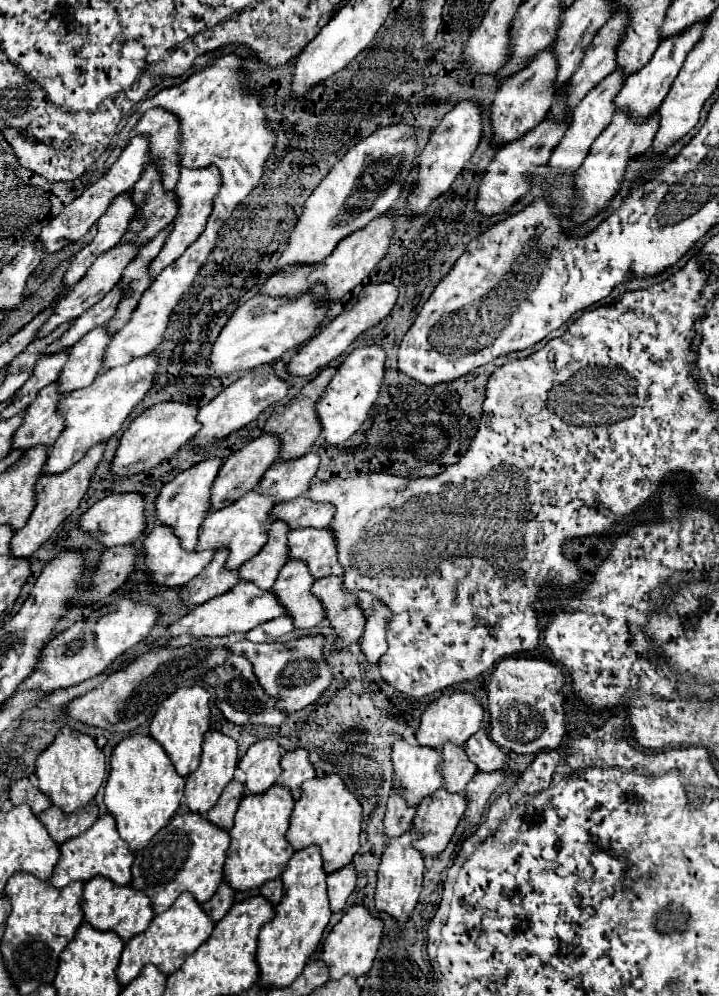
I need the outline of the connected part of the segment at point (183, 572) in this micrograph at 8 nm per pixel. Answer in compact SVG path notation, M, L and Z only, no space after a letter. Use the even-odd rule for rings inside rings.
M155 526L143 544L147 570L153 574L157 586L185 586L209 564L215 552L217 550L181 550L181 540L165 526Z

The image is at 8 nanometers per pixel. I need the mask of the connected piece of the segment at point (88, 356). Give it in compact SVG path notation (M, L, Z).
M97 326L71 348L71 356L59 374L61 392L85 388L95 380L103 368L105 348L109 346L111 338L113 334L109 334L105 326Z

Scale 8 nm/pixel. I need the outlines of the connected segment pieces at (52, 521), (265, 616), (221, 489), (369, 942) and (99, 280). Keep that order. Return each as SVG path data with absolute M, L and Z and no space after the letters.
M99 442L69 470L59 472L59 474L45 474L45 476L41 476L41 480L37 480L37 488L35 488L37 490L37 506L35 506L31 518L27 520L27 524L21 530L17 530L13 540L11 540L11 554L13 556L29 558L45 540L49 540L49 536L55 532L55 528L67 516L71 516L71 512L79 506L81 498L85 496L89 482L91 482L91 476L103 458L103 452L105 452L105 442Z
M241 580L229 592L225 592L213 600L207 600L205 604L195 606L189 614L185 614L177 622L173 622L169 626L169 634L181 636L181 634L189 632L191 636L229 636L233 632L247 632L247 630L259 626L261 622L273 620L283 614L287 614L287 610L283 608L281 602L277 602L277 596L271 590L261 592L261 588L257 588L255 584Z
M261 434L259 438L255 438L253 442L245 444L241 450L233 452L221 466L217 480L213 482L213 490L211 490L211 508L219 510L229 506L231 502L235 502L237 498L241 498L247 490L255 488L261 482L261 476L267 472L267 468L277 460L277 444L281 444L281 440L277 440L277 436L265 436Z
M361 904L351 906L343 914L343 918L333 926L333 930L329 932L329 936L323 942L323 956L321 958L329 966L331 980L337 980L345 974L361 976L361 974L369 972L369 968L375 960L375 954L379 950L379 944L381 944L381 934L383 934L383 920L371 916L371 912Z
M117 244L117 248L111 248L109 252L103 252L103 254L95 260L95 264L89 268L89 272L73 286L73 290L71 290L69 294L61 296L61 300L57 302L57 306L55 306L55 310L53 310L55 316L51 316L51 318L41 326L41 330L39 330L37 336L47 336L47 334L53 332L59 324L69 322L69 320L75 320L75 318L79 318L85 310L89 310L91 306L95 306L95 304L121 280L121 272L129 266L129 260L133 260L133 256L137 256L139 250L141 250L141 248L137 248L137 244Z

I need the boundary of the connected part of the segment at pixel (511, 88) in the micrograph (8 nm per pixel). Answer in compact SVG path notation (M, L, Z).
M553 46L537 52L535 56L529 58L529 64L515 72L513 76L505 78L495 100L493 100L493 132L495 132L495 142L507 144L517 138L521 138L529 128L539 124L545 118L545 112L551 108L553 92L555 92L555 78L557 78L557 56L553 52Z

